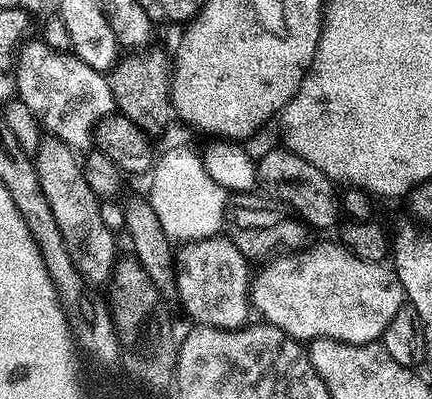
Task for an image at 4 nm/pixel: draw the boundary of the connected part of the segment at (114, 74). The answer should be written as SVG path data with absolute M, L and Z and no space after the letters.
M153 49L128 53L120 57L109 71L116 111L148 132L156 132L173 118L169 93L169 58Z

